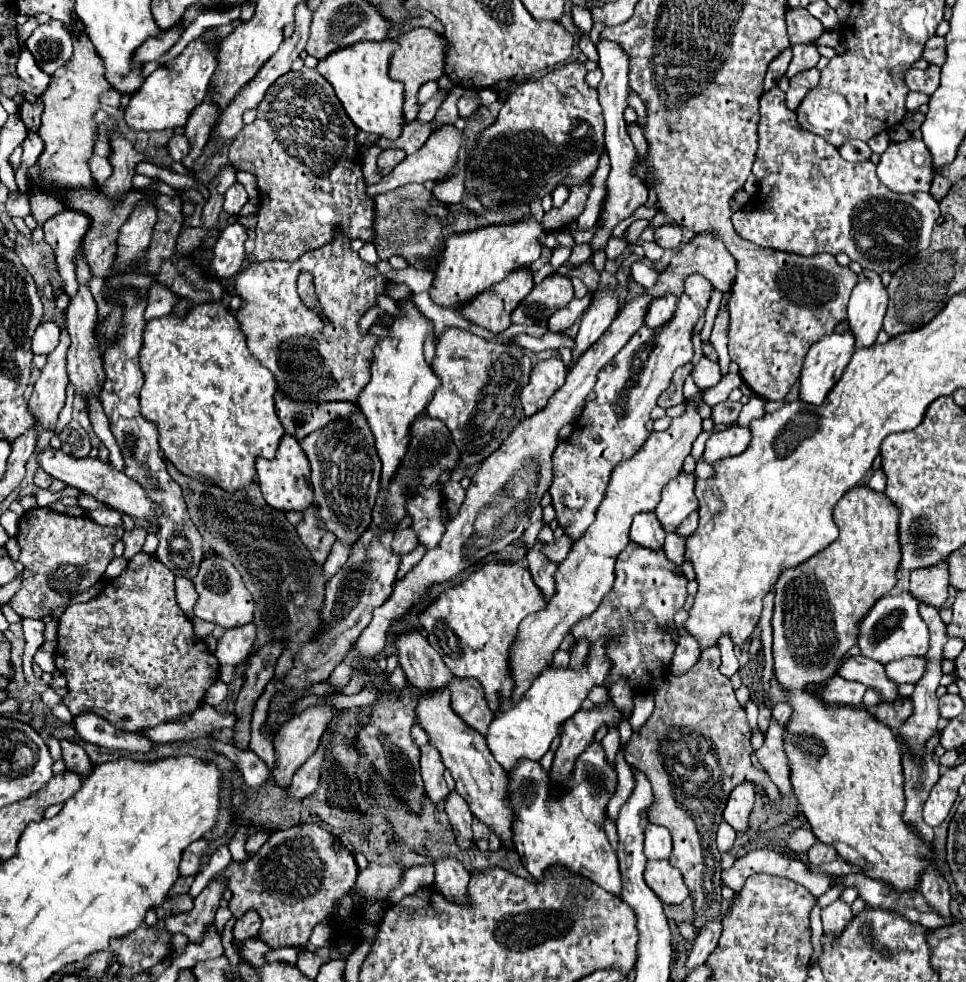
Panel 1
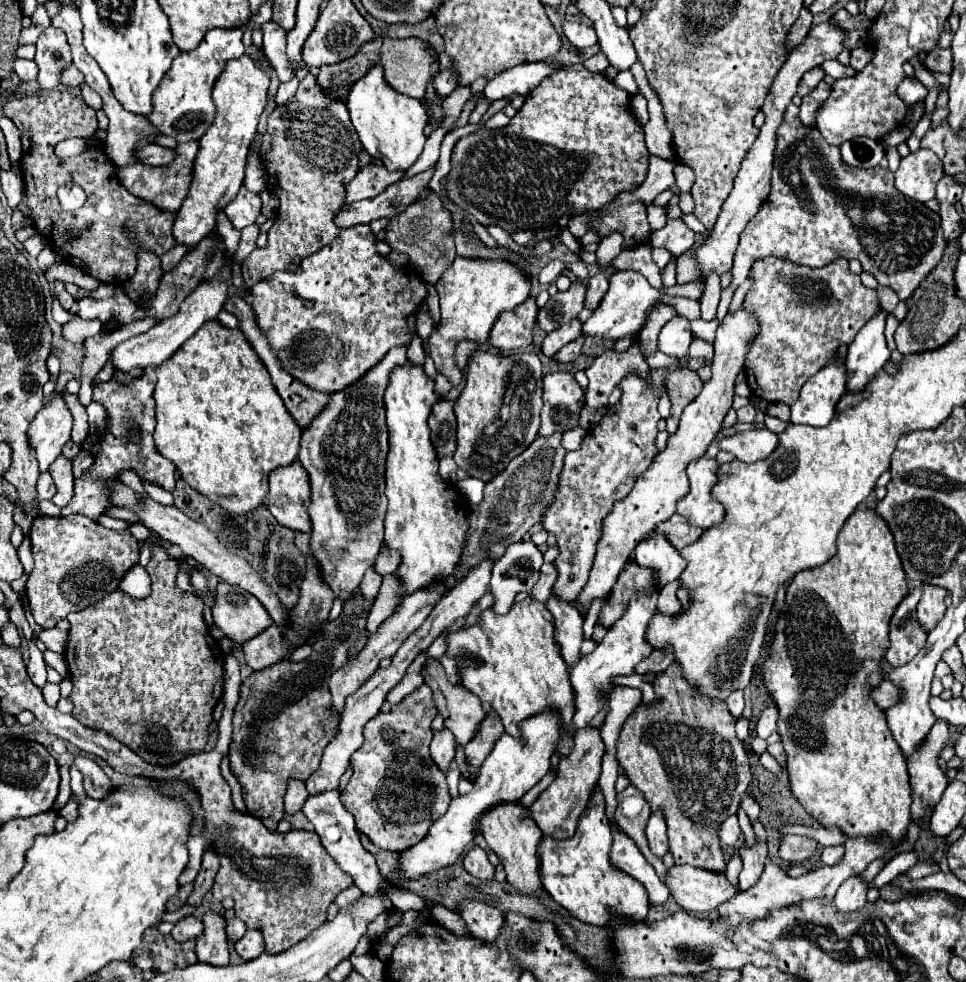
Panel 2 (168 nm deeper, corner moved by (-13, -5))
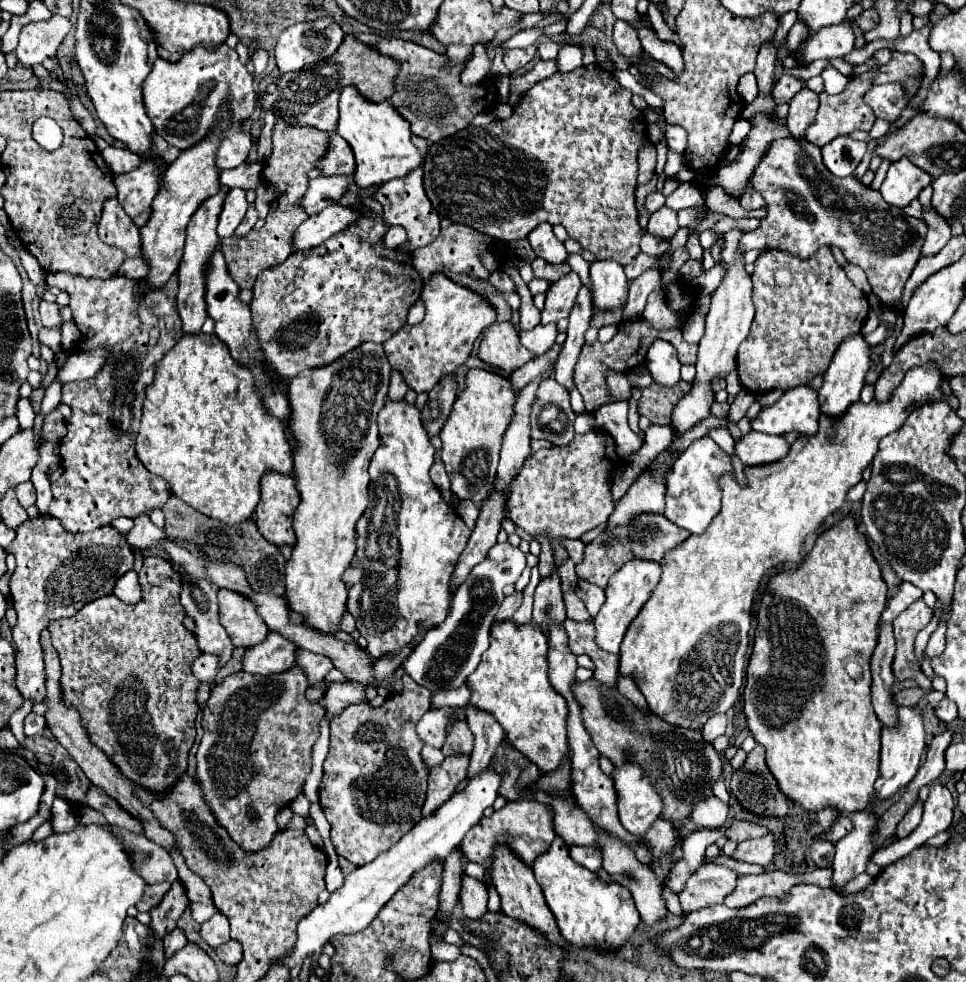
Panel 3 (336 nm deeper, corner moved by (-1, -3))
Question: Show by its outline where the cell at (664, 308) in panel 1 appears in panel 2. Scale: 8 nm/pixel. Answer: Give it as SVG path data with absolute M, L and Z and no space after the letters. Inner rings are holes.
M677 314L675 318L671 318L663 328L661 328L661 334L659 334L659 350L669 354L669 356L675 356L677 360L683 360L687 356L687 350L689 350L689 344L693 340L693 334L691 334L691 322Z

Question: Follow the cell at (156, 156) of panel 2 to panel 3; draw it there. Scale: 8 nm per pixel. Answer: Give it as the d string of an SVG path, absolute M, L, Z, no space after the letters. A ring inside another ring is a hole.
M107 146L103 152L101 152L107 168L113 172L113 174L125 174L125 172L131 172L135 170L141 160L139 156L135 156L133 152L125 152L125 148L113 148L113 146Z

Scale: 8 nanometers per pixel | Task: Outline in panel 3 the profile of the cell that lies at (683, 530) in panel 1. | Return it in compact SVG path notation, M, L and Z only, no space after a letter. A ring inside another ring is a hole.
M639 514L629 522L629 526L609 528L603 534L599 534L593 542L589 542L583 552L583 562L575 566L575 572L585 582L605 588L609 576L613 576L629 560L639 558L639 560L661 562L669 550L677 548L689 536L691 534L685 528L679 528L677 524L669 522L663 514Z

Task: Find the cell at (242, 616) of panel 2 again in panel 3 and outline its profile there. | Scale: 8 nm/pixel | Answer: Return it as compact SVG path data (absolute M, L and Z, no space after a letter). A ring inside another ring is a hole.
M219 590L219 618L221 626L227 630L237 648L257 646L269 634L269 628L259 616L255 602L233 590Z

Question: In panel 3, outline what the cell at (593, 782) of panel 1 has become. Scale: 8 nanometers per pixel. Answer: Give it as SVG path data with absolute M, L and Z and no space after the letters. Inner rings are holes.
M559 838L551 844L547 854L535 860L533 872L539 886L543 888L547 906L551 908L557 926L569 944L615 952L617 948L623 948L623 944L627 944L637 930L641 920L635 904L631 904L627 890L615 882L605 884L597 878L595 872L579 868L579 864L567 856L567 846Z

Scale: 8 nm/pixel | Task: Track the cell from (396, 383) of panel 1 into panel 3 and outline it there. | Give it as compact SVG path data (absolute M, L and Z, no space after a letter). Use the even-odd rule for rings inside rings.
M387 400L385 408L377 416L379 426L379 448L373 454L369 466L369 506L359 518L357 532L357 550L355 558L359 560L359 568L367 578L363 578L361 586L349 588L347 610L353 614L357 622L359 634L369 642L367 652L379 658L395 658L407 644L419 642L419 628L431 630L439 626L447 618L447 608L451 604L451 574L459 560L459 554L465 550L465 544L471 536L471 530L457 516L457 512L441 498L439 490L429 478L429 468L435 462L433 446L425 428L421 426L421 412L401 402ZM391 474L397 480L397 492L391 492L385 476Z

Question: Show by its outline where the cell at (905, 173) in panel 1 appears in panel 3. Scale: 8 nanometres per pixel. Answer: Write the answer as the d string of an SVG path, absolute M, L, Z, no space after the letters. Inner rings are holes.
M903 158L889 166L879 192L885 202L889 202L897 208L905 208L911 200L915 200L919 196L919 192L925 186L931 184L931 180L933 180L933 176L929 176L927 172L923 172L921 168L911 164L907 158Z

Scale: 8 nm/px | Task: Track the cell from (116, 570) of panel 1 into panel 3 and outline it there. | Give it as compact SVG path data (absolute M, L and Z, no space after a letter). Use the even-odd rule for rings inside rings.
M129 570L127 576L121 576L115 584L113 594L125 604L137 604L141 600L141 588L139 588L139 580L137 580L137 572Z

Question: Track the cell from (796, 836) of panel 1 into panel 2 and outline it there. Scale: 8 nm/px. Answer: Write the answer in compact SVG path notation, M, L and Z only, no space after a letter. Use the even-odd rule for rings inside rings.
M785 836L781 840L781 848L779 848L779 856L791 864L799 864L807 858L813 856L813 852L817 850L817 840L809 838L809 836Z

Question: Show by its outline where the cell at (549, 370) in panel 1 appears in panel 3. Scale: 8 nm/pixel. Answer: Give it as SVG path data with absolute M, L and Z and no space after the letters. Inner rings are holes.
M553 378L539 386L531 412L531 438L549 440L553 446L571 444L575 430L575 412L569 404L569 392Z

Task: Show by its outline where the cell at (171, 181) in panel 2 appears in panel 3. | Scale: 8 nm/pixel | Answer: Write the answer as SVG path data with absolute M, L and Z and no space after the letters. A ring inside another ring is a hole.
M149 160L141 162L141 166L129 174L113 176L113 184L117 188L117 200L137 228L141 228L147 222L151 202L159 192L157 176L159 168L155 168L155 164L151 164Z

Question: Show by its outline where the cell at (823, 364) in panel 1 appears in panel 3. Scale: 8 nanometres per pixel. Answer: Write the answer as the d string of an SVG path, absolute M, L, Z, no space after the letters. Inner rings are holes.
M799 386L787 390L775 404L763 408L757 418L751 420L751 430L779 436L787 432L815 436L819 428L819 414L817 392L809 386Z

